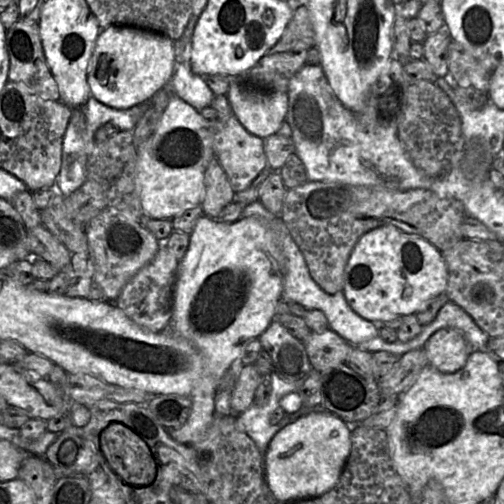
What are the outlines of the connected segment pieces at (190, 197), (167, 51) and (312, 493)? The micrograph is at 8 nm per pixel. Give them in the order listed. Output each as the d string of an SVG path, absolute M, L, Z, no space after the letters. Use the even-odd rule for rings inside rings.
M174 95L151 137L136 148L137 197L144 216L173 219L180 213L200 206L204 196L204 177L210 162L216 158L211 129L204 126L200 112Z
M134 26L103 28L88 65L91 94L115 109L140 105L170 82L175 60L175 41L163 34Z
M323 410L293 420L272 438L263 457L265 483L279 502L317 498L333 489L351 452L351 431L342 418Z

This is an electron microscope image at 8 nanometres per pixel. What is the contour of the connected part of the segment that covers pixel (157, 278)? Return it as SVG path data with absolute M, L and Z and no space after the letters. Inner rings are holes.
M161 242L155 257L130 279L116 299L115 304L143 328L151 332L160 333L172 318L178 264L179 260Z

